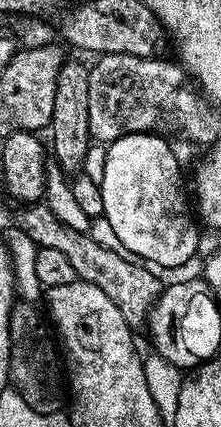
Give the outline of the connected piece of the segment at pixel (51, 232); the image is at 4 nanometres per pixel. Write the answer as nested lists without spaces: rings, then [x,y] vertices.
[[[29,205],[22,211],[25,212],[21,215],[19,229],[27,233],[27,237],[31,237],[31,241],[35,241],[38,247],[56,249],[57,252],[63,253],[63,257],[71,261],[71,269],[75,269],[77,278],[83,280],[84,283],[93,283],[99,289],[103,289],[103,293],[107,293],[107,297],[111,297],[111,301],[119,305],[119,313],[123,313],[130,327],[140,328],[140,323],[142,326],[148,320],[149,308],[157,302],[163,290],[163,283],[152,275],[154,272],[148,266],[140,262],[127,261],[119,253],[99,245],[89,233],[69,229],[46,205]]]

